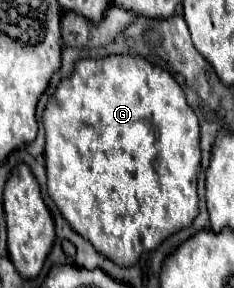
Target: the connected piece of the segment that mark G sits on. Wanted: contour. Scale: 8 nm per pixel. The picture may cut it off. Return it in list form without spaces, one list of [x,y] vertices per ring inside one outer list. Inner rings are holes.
[[[106,55],[102,59],[80,59],[74,65],[72,75],[58,83],[54,95],[44,107],[42,123],[46,129],[44,161],[46,161],[46,173],[48,173],[48,195],[54,199],[62,217],[74,227],[74,231],[86,237],[98,253],[102,253],[116,265],[122,265],[122,267],[134,265],[144,251],[156,249],[168,235],[172,235],[174,231],[182,227],[188,227],[198,215],[198,195],[196,195],[196,179],[198,179],[198,169],[200,169],[198,119],[194,111],[190,109],[190,105],[186,103],[184,91],[180,89],[180,85],[172,79],[168,71],[152,65],[140,55]]]

